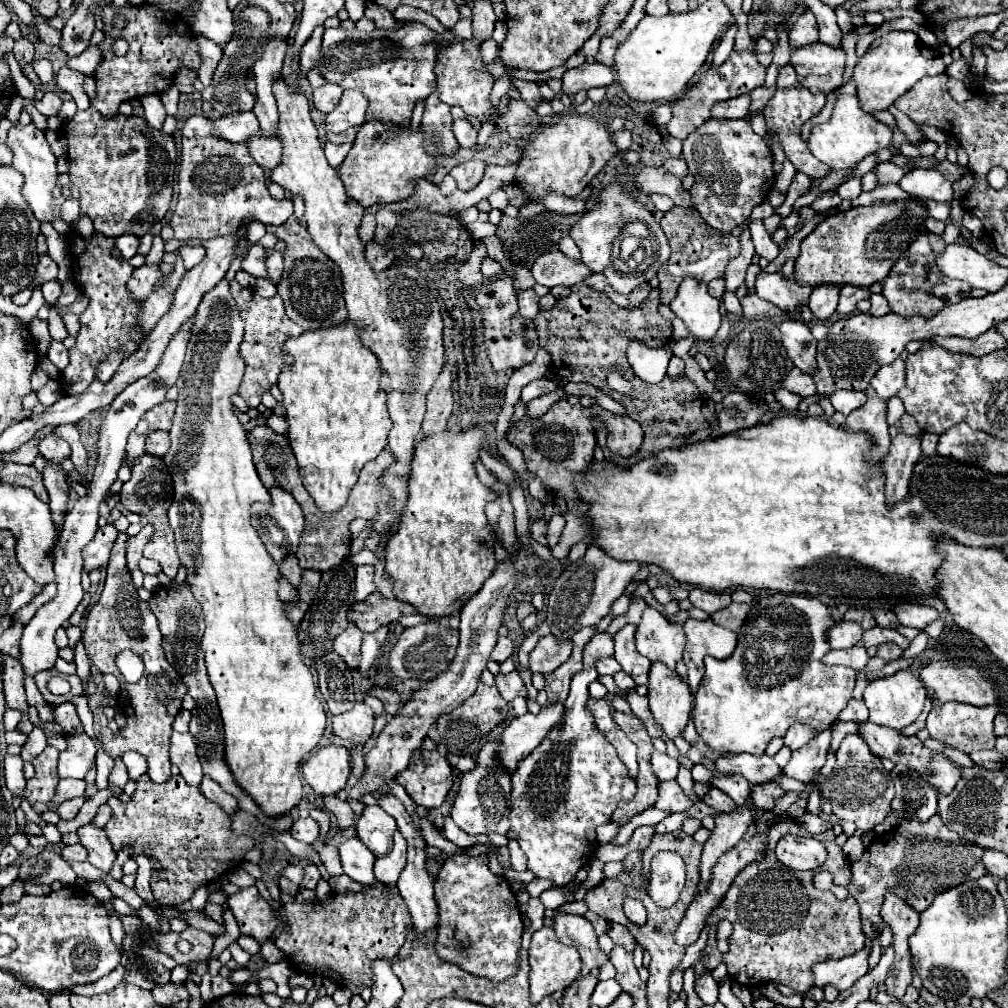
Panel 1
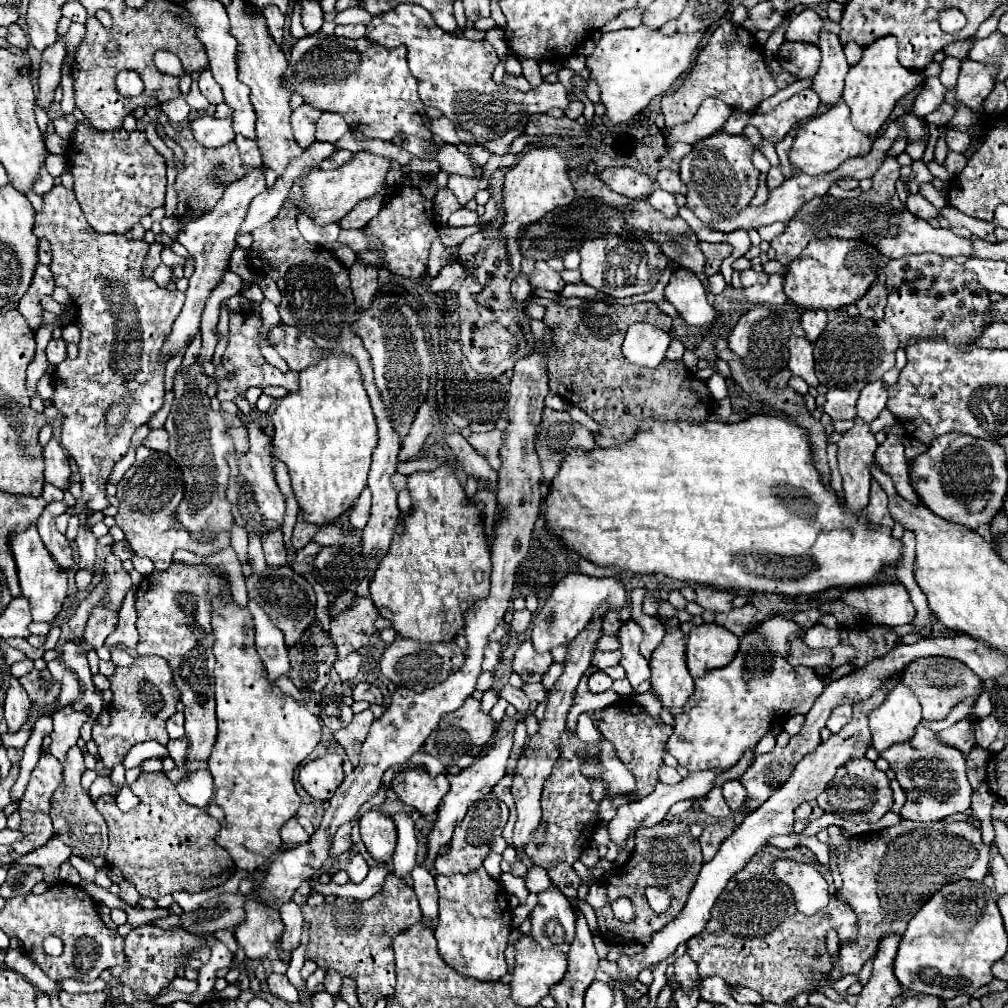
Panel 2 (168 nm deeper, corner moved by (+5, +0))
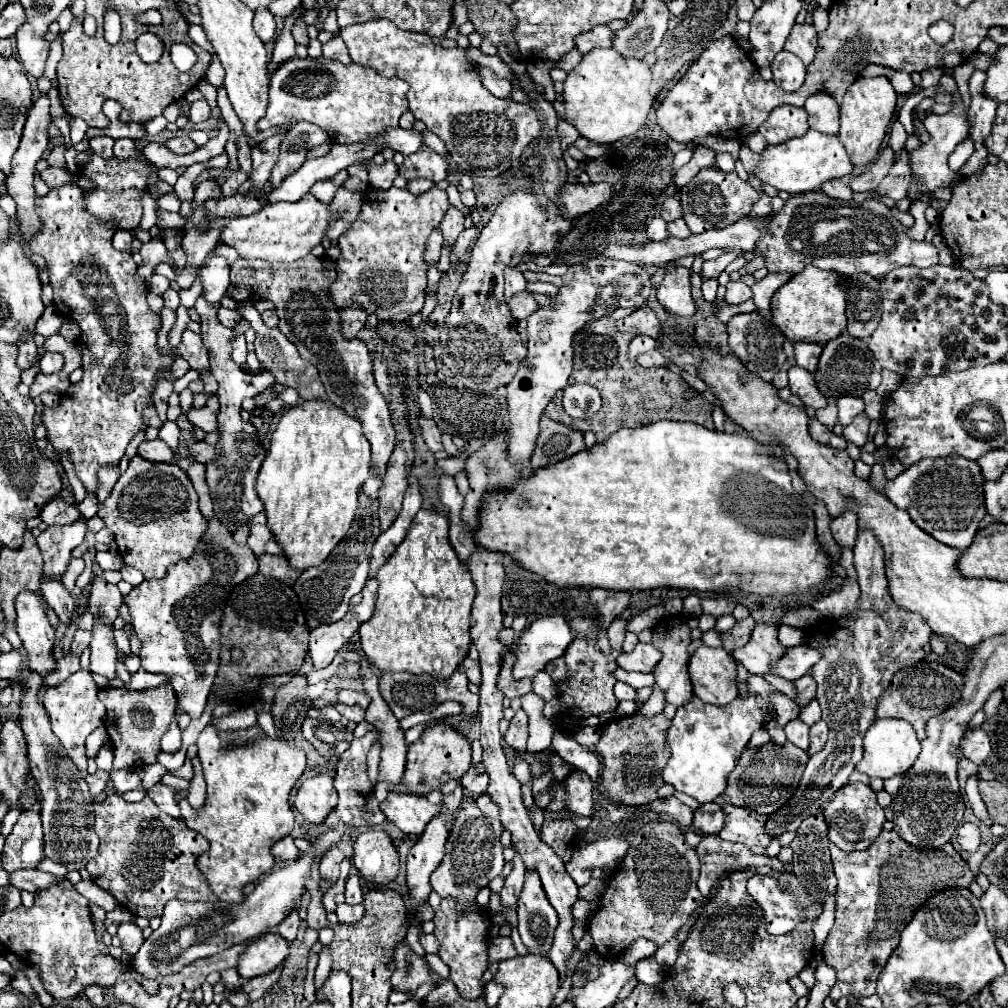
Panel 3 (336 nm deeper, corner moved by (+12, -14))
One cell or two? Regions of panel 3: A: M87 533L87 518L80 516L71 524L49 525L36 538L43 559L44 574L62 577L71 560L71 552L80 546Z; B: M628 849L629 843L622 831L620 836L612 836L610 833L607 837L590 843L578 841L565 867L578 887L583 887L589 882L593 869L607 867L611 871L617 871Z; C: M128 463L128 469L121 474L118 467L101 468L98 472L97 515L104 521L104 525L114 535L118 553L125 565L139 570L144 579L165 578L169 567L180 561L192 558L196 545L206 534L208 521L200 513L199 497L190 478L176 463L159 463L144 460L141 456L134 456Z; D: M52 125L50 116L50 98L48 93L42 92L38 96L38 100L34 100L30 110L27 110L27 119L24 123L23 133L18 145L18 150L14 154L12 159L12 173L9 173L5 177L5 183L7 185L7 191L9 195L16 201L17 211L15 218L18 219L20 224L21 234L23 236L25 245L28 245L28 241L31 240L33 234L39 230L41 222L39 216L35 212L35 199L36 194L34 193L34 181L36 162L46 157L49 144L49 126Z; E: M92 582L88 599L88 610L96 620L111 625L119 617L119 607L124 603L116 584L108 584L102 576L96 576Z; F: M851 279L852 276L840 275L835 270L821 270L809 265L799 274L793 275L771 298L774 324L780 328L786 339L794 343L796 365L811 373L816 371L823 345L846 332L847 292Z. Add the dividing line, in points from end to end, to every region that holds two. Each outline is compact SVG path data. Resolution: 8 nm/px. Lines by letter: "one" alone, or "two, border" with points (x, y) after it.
A: one
B: one
C: two, border (121, 474), (111, 489), (101, 504)
D: one
E: one
F: two, border (794, 343), (799, 340), (805, 340), (821, 342), (823, 344)

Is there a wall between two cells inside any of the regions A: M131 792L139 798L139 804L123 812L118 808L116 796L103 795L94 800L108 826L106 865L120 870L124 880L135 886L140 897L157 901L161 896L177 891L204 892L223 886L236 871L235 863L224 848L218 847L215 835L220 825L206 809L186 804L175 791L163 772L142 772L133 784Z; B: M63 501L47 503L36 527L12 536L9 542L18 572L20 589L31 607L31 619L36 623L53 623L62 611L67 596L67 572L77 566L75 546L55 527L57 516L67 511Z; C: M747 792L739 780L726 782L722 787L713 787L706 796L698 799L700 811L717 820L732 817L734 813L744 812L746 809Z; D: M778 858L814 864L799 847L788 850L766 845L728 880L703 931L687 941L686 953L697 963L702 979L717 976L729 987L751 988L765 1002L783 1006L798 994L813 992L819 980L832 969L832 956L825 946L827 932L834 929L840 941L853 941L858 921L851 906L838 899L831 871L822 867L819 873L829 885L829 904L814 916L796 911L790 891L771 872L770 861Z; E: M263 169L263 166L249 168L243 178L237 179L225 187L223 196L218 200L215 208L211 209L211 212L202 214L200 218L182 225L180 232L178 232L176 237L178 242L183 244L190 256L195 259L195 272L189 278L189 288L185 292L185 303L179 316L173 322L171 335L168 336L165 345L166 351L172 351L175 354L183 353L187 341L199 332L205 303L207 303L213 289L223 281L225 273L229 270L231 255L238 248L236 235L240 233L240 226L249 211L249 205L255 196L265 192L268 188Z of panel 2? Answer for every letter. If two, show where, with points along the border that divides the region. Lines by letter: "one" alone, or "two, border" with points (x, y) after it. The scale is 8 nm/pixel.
A: one
B: two, border (36, 527), (46, 550), (55, 563), (64, 571)
C: two, border (722, 787), (721, 792), (724, 800), (733, 813)
D: one
E: one

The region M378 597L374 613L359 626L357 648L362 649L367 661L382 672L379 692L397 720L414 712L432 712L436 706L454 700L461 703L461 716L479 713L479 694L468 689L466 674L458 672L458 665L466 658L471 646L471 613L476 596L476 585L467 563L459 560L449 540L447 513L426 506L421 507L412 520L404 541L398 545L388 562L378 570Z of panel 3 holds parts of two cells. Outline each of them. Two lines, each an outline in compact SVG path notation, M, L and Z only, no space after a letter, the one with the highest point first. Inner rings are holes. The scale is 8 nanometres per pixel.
M421 507L404 541L378 570L377 579L379 588L374 613L359 626L356 638L360 638L360 644L357 648L362 649L367 661L382 673L408 671L413 674L427 673L438 679L450 677L466 658L472 643L470 623L476 585L467 563L459 560L449 540L447 513Z
M389 671L383 672L379 677L379 692L398 721L420 710L421 712L432 712L436 706L446 702L446 700L461 703L463 707L461 716L472 717L479 713L479 694L474 694L468 689L468 682L466 674L458 671L454 671L450 677L443 679L438 679L427 673L413 674L408 671Z

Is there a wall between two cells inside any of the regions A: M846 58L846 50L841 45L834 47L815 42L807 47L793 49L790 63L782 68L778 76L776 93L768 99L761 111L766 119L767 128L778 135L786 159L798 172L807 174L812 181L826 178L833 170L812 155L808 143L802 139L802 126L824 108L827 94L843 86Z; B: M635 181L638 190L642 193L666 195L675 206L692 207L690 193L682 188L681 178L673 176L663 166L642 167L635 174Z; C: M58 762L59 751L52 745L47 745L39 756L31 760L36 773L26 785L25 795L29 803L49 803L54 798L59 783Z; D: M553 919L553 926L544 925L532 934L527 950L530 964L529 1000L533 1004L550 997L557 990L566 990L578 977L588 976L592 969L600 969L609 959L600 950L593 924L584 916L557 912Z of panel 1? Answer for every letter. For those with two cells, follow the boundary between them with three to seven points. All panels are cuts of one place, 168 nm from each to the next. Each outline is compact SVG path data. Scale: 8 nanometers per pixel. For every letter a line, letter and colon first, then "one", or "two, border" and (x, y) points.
A: two, border (790, 62), (797, 79), (805, 87), (812, 92), (820, 92), (825, 95)
B: one
C: one
D: two, border (553, 926), (555, 935), (560, 940), (576, 948), (581, 961), (581, 975)

